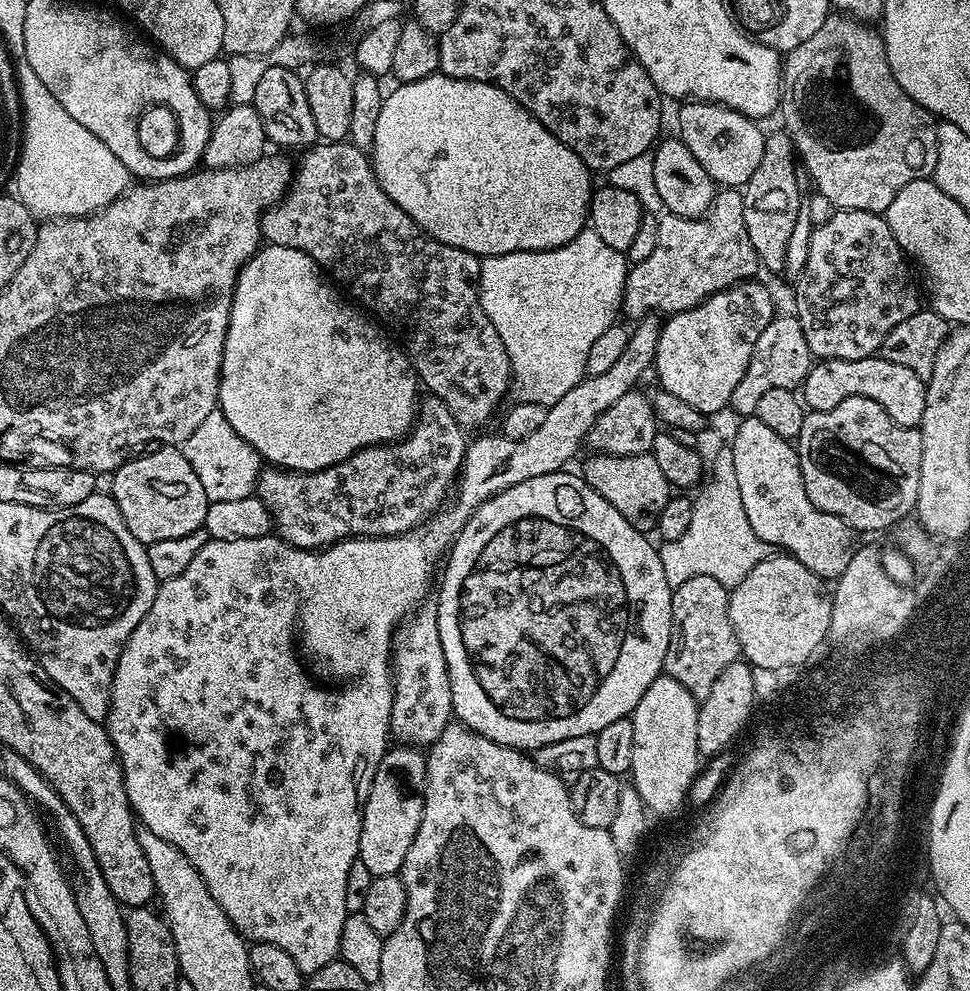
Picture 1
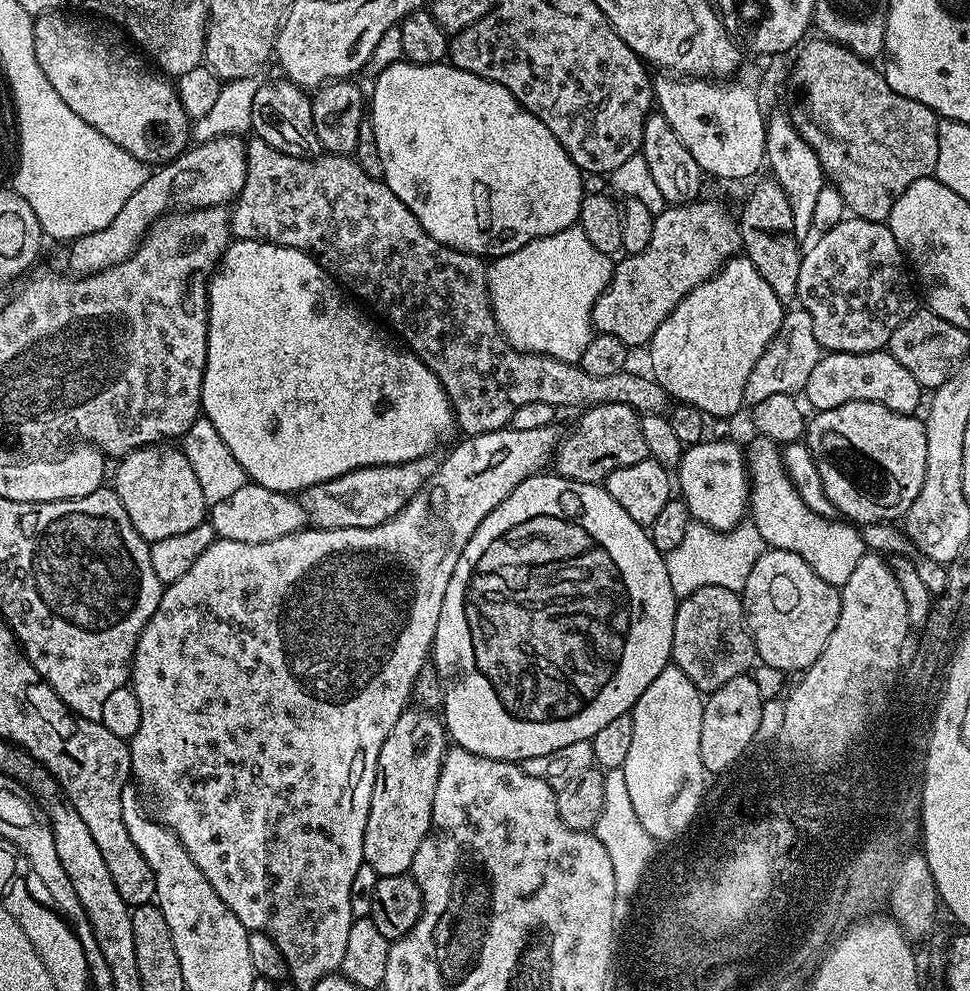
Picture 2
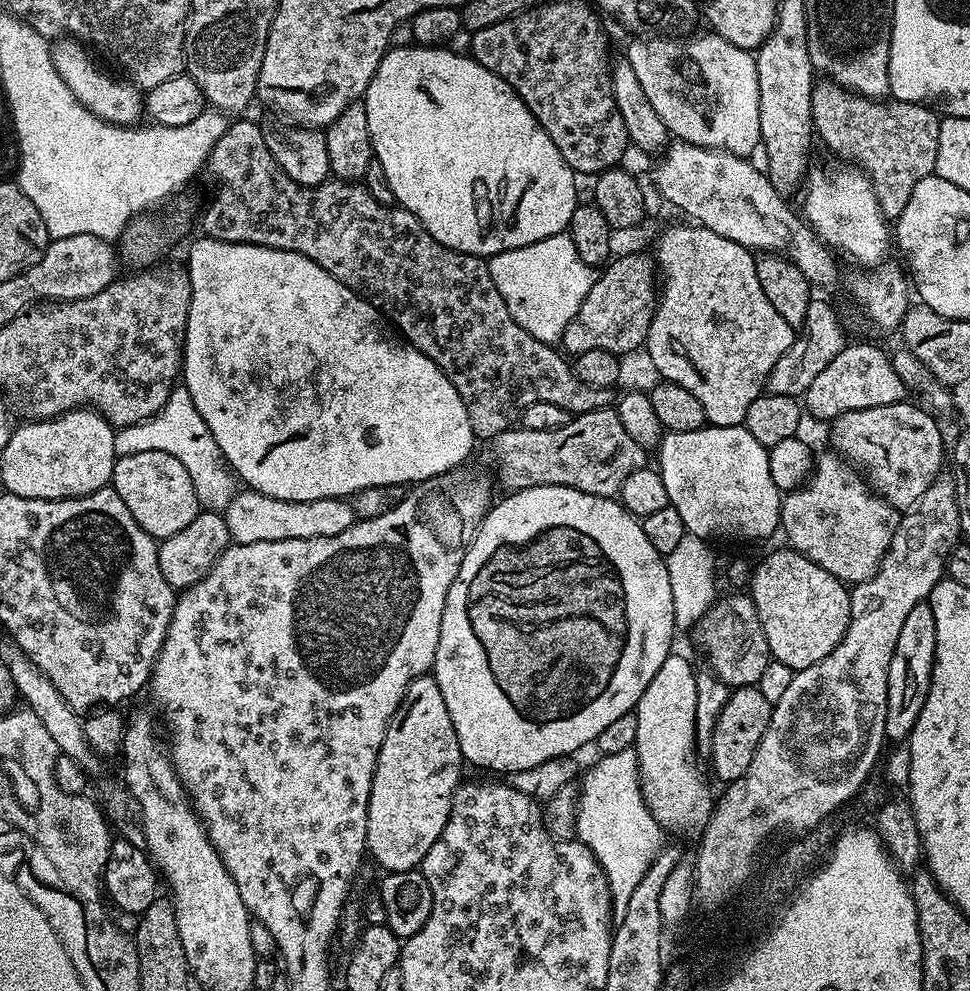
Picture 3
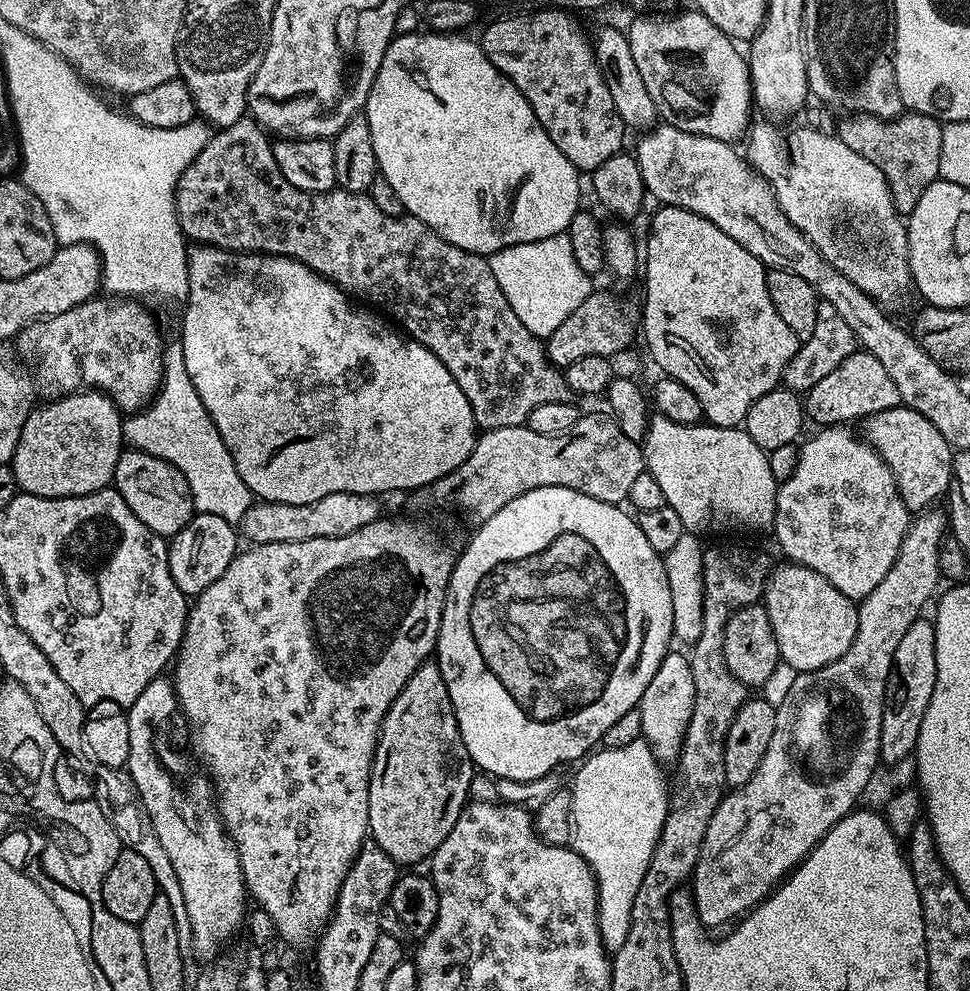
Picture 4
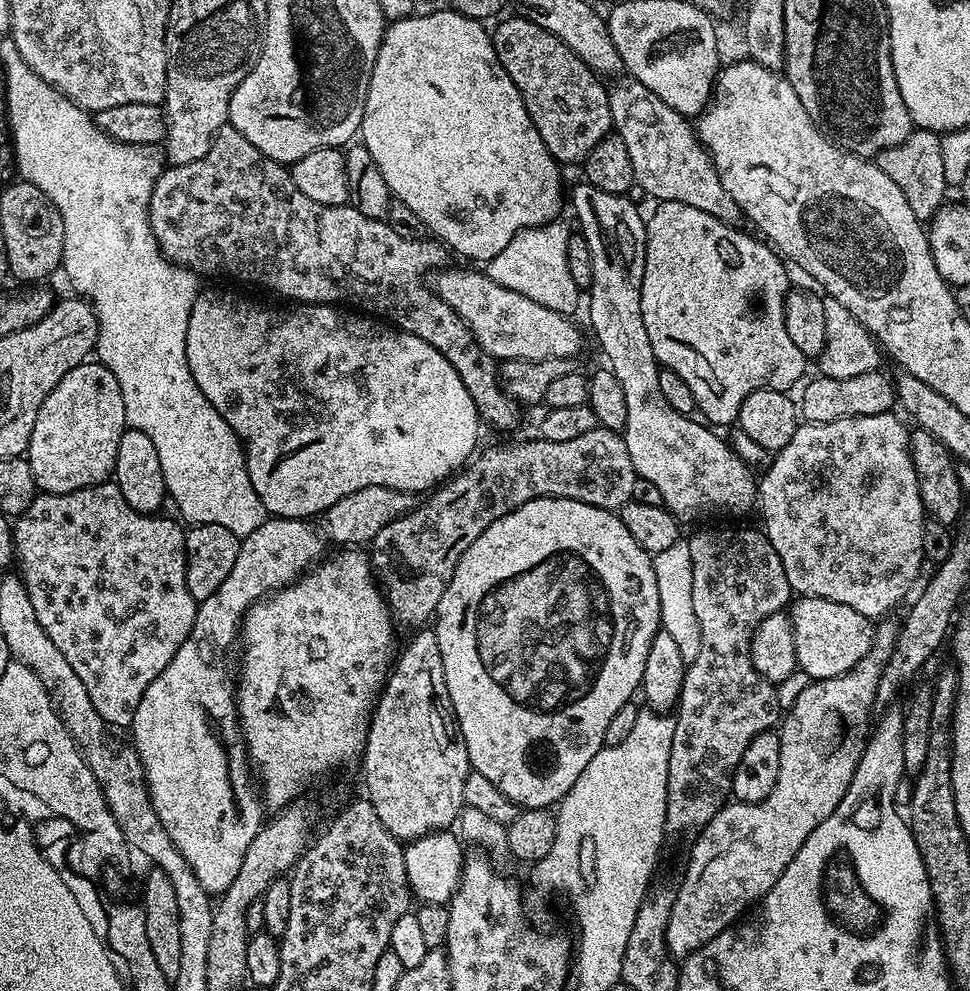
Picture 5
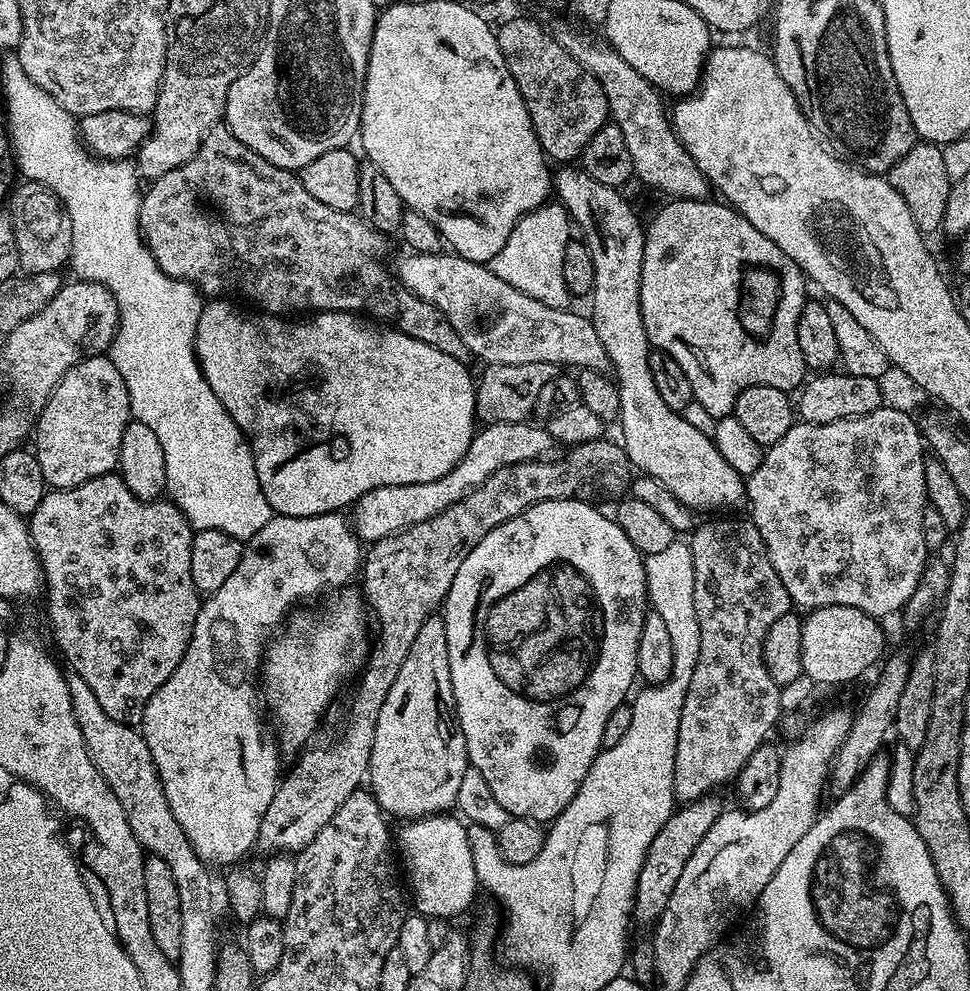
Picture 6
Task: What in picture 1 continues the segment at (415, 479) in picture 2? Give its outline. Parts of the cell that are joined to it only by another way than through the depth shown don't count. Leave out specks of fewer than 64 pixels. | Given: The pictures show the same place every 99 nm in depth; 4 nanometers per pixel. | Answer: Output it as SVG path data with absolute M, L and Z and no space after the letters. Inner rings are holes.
M429 395L427 399L419 401L418 419L402 440L364 448L350 458L317 472L290 472L287 468L265 467L256 481L254 492L272 515L275 535L295 548L319 550L339 540L402 536L435 516L449 499L460 475L460 467L464 465L466 432L454 414L446 410L446 402L434 395Z

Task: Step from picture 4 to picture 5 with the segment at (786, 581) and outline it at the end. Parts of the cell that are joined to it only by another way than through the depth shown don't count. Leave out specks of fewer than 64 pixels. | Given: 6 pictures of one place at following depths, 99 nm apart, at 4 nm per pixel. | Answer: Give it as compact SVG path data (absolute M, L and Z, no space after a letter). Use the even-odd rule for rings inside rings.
M803 596L790 604L790 621L799 671L812 680L825 680L850 671L872 648L874 624L869 617L818 596Z

